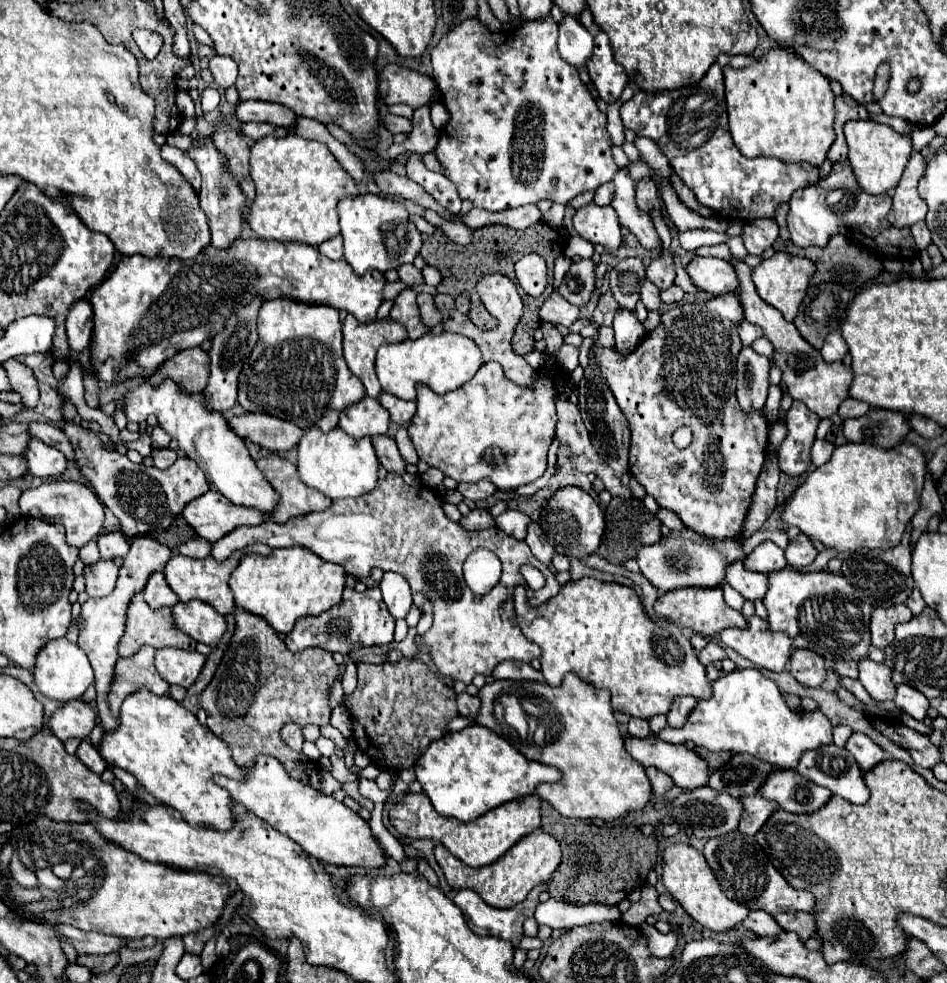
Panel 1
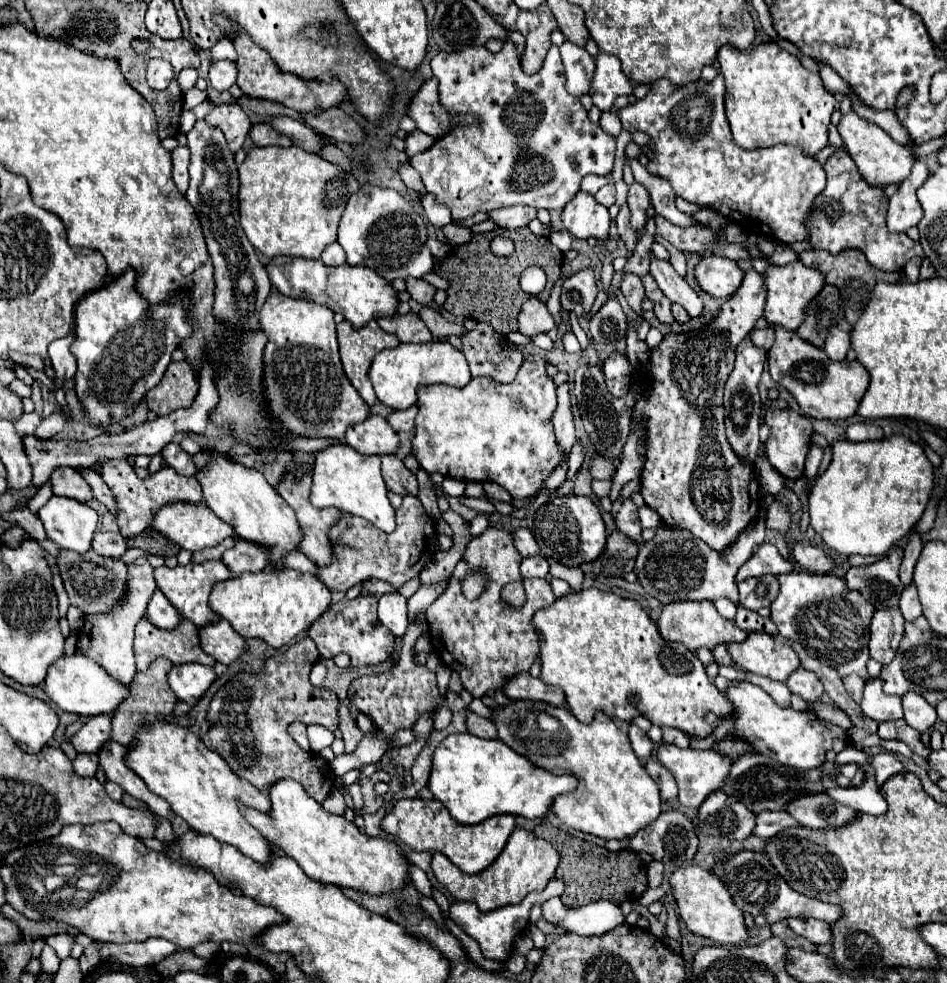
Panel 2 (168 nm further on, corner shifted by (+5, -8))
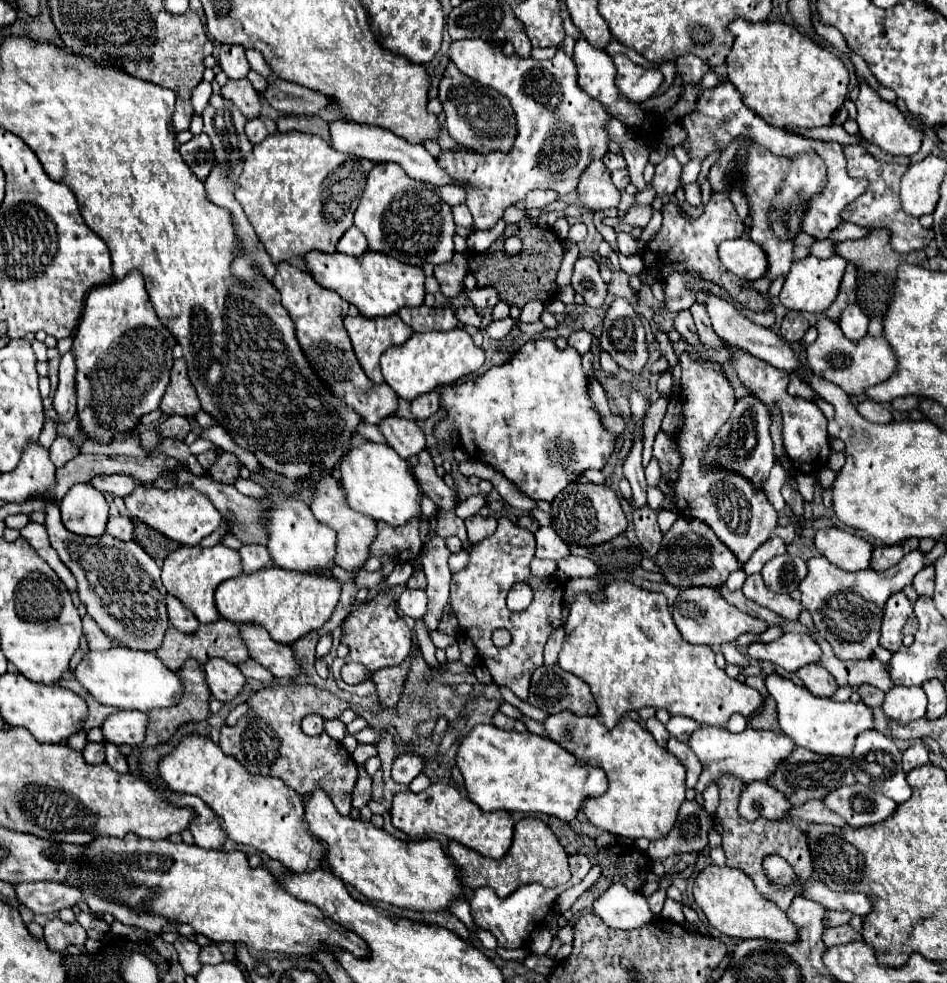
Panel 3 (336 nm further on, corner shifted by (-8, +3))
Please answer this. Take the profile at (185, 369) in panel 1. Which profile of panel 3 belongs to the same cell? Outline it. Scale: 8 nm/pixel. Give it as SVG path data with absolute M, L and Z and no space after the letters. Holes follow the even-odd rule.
M177 359L171 369L171 383L163 395L161 411L165 415L197 415L201 411L197 391L187 375L185 359Z

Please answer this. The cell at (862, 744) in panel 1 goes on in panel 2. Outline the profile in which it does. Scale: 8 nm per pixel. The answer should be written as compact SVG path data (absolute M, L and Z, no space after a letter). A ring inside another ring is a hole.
M884 752L884 754L876 754L872 756L872 768L876 770L876 782L882 786L890 776L898 774L904 770L904 764L898 760L896 754L892 752Z

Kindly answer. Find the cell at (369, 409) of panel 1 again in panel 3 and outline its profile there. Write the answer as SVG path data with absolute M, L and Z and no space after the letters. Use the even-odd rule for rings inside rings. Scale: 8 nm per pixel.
M389 415L383 417L377 427L387 439L387 445L391 445L403 459L409 459L425 449L425 435L411 419Z

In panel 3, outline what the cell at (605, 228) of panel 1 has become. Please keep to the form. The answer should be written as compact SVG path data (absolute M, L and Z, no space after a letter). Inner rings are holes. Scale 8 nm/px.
M601 159L599 163L591 163L591 167L587 167L577 193L581 207L591 213L613 209L621 201L621 193L611 183L611 173L605 169Z

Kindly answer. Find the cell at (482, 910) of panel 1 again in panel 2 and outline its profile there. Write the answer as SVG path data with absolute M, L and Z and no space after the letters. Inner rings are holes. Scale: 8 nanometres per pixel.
M552 878L546 886L544 892L532 892L528 894L520 904L514 904L514 906L504 906L504 908L498 908L498 910L492 910L492 912L480 912L478 906L470 904L470 902L454 902L450 906L450 918L468 934L472 936L478 944L480 944L480 950L486 958L492 958L492 960L506 960L510 950L512 950L512 942L518 934L522 934L528 926L528 916L530 916L530 908L534 904L544 904L546 900L554 898L554 896L562 896L562 890L564 890L564 882L558 880L558 878Z

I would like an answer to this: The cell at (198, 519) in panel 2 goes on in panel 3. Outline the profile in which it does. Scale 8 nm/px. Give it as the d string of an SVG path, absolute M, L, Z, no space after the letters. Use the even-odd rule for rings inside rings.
M137 487L123 501L125 501L131 517L137 517L145 525L153 527L155 531L159 531L165 537L179 541L183 545L199 545L199 541L203 537L211 535L221 525L221 519L223 519L221 513L213 507L213 503L205 495L191 491L191 487L171 489L171 491L161 491L161 489L147 491L145 487Z

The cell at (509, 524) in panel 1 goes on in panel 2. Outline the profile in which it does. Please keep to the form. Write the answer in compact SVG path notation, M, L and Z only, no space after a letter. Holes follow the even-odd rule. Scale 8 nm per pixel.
M520 528L518 532L514 532L514 544L516 544L516 548L520 550L520 554L524 558L526 556L542 556L540 554L540 546L536 544L532 532L526 530L526 528Z

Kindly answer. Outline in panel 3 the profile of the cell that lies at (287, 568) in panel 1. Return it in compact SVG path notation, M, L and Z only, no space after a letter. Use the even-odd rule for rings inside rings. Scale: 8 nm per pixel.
M269 567L257 573L241 573L223 581L215 591L215 603L221 617L233 623L263 625L277 643L291 645L301 635L319 629L333 613L341 595L341 581L329 569L315 573L295 573Z

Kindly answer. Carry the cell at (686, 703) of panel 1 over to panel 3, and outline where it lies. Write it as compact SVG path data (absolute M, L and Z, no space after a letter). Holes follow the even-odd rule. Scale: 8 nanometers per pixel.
M671 717L671 719L669 719L669 723L667 723L665 727L667 727L667 731L669 731L669 735L671 735L671 737L679 739L681 743L685 743L685 741L691 737L691 733L699 729L699 723L695 723L693 719Z

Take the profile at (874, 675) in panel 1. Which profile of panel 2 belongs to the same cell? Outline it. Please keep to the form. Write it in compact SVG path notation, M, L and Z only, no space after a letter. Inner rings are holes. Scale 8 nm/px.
M872 678L870 682L866 682L864 698L862 698L860 706L862 706L862 712L876 722L888 722L888 720L904 718L902 698L886 694L882 690L882 680L880 678Z

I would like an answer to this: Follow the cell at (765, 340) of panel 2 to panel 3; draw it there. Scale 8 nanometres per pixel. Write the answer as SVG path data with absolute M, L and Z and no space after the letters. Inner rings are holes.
M789 311L779 327L779 335L789 343L799 343L805 331L809 329L809 321L799 311Z

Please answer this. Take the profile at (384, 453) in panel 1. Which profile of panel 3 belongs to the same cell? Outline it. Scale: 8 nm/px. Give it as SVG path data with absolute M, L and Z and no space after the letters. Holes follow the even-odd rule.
M421 451L417 455L417 465L413 467L413 475L417 479L417 483L421 485L423 493L429 495L439 509L453 509L457 503L457 491L449 489L443 479L439 479L439 475L435 473L433 461L429 457L427 451Z

